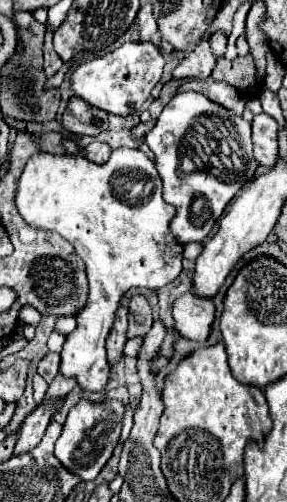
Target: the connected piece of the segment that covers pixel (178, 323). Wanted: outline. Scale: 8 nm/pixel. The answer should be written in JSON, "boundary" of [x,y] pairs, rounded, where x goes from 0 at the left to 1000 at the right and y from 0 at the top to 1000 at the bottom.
{"boundary":[[[638,586],[603,606],[610,653],[659,677],[714,681],[735,665],[749,637],[749,606],[721,594],[686,594],[679,586]]]}

